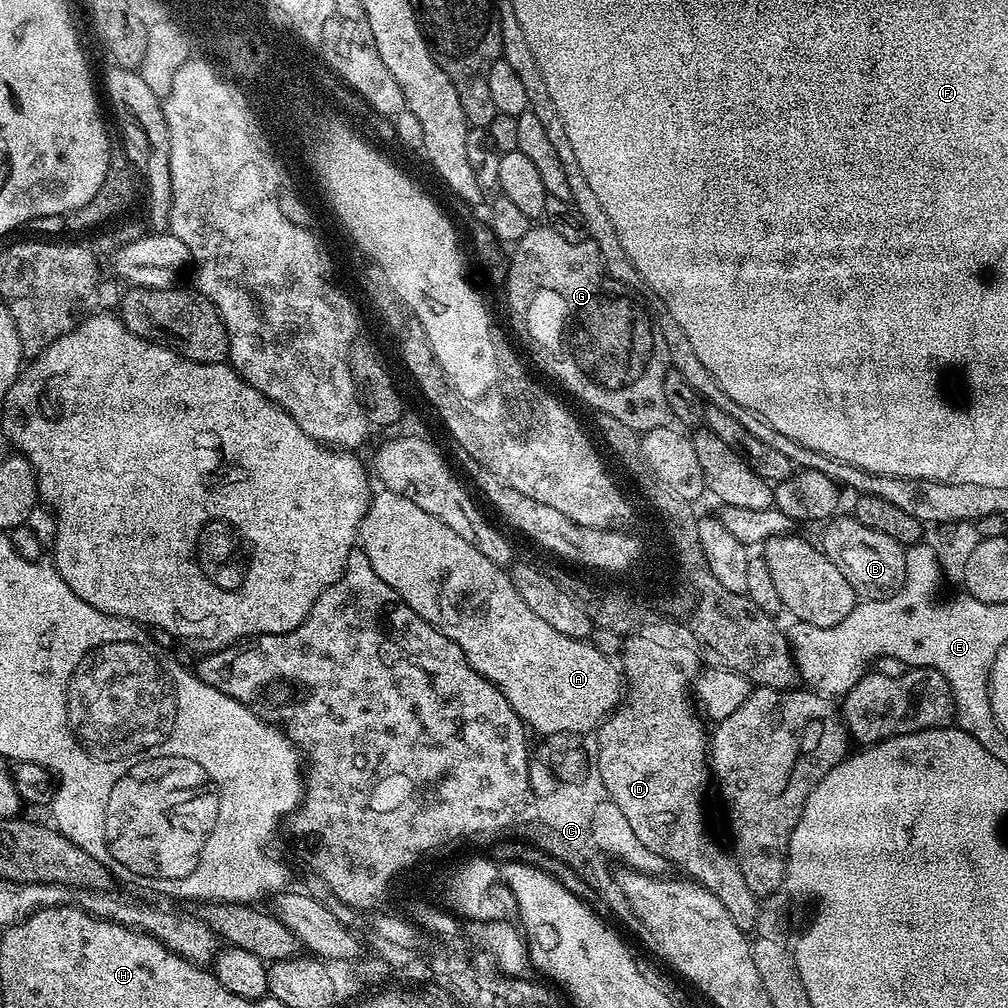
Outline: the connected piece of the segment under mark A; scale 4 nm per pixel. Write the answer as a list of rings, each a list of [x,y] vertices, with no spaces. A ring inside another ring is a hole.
[[[391,490],[380,491],[384,492],[377,491],[371,497],[358,537],[359,547],[363,548],[366,558],[370,558],[370,566],[374,566],[374,574],[394,589],[414,614],[433,624],[464,651],[472,669],[504,695],[525,729],[532,731],[533,728],[541,738],[563,732],[585,734],[620,707],[626,696],[626,676],[613,657],[602,654],[602,650],[588,640],[558,634],[554,626],[538,618],[538,614],[522,602],[511,575],[501,565],[490,562],[490,558],[474,550],[466,538],[454,534],[446,522],[438,522],[434,514],[426,514],[426,510],[410,502],[410,498]]]

